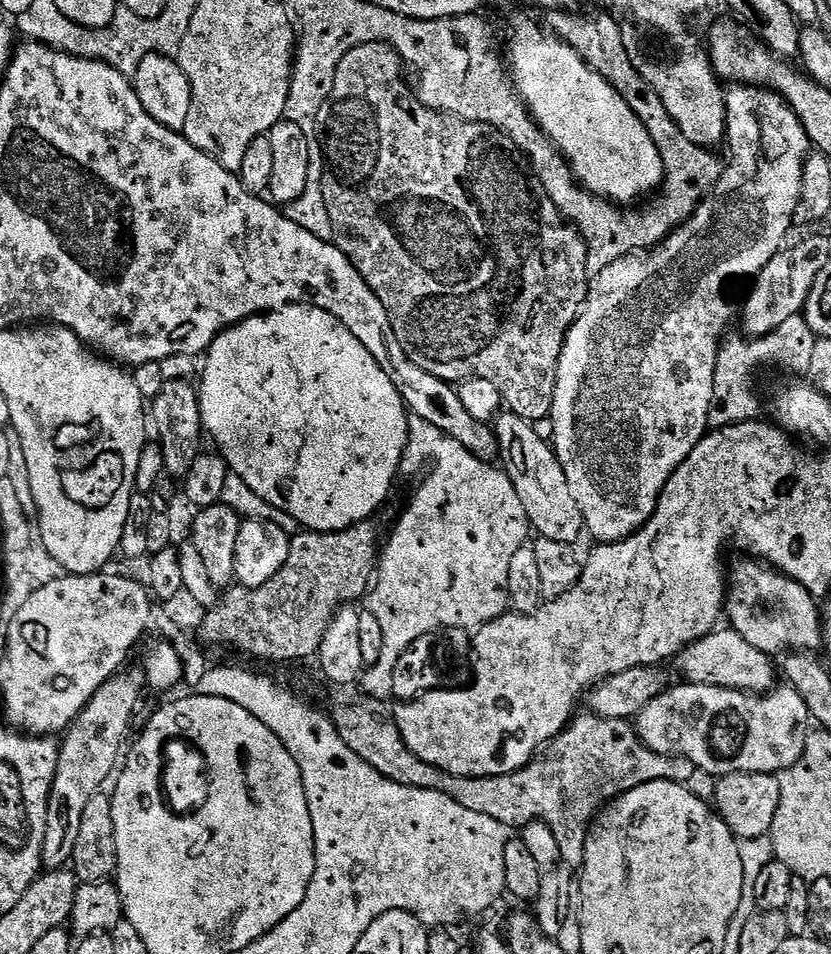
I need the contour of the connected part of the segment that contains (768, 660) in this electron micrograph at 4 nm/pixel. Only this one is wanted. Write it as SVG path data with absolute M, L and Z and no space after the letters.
M713 630L709 636L695 640L674 657L674 665L681 672L683 679L690 684L713 684L719 688L735 688L745 694L765 694L772 687L775 689L776 672L772 669L773 657L758 650L746 642L739 632Z

